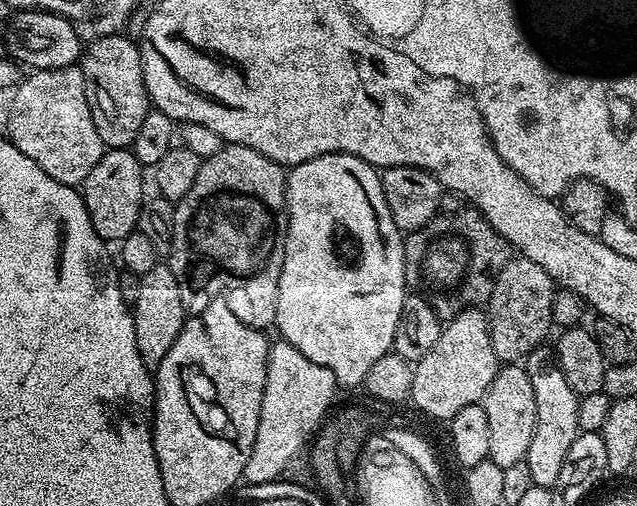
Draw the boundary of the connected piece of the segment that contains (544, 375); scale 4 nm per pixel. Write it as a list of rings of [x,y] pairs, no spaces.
[[[542,346],[530,352],[523,367],[531,378],[531,386],[535,390],[535,435],[531,437],[531,446],[525,455],[527,466],[531,466],[531,478],[539,488],[552,489],[559,478],[559,470],[563,470],[563,461],[567,458],[567,450],[571,450],[571,442],[575,442],[579,426],[578,397],[571,386],[567,386],[567,378],[563,378],[563,370],[559,370],[556,359],[550,349]]]

